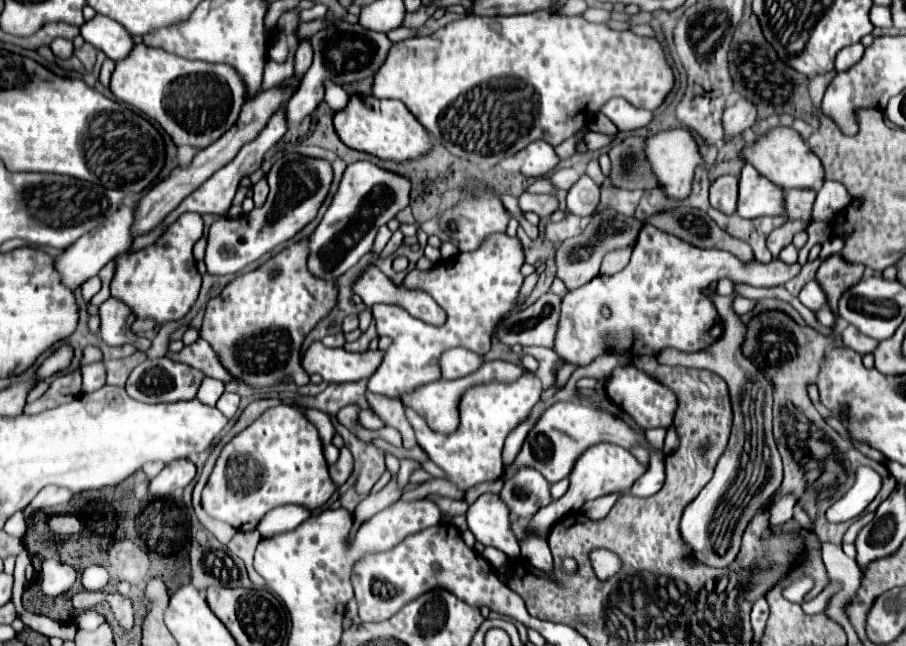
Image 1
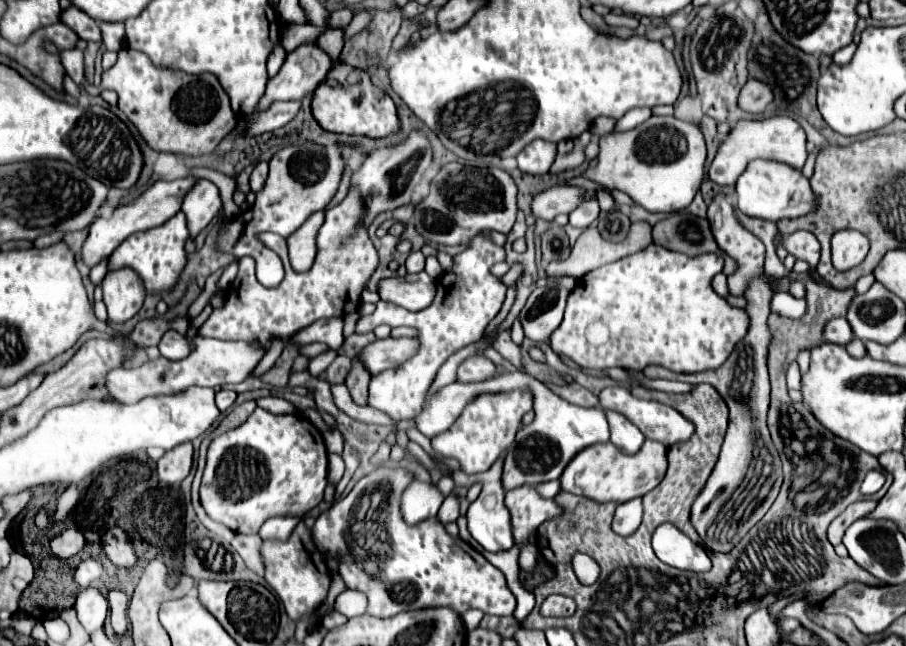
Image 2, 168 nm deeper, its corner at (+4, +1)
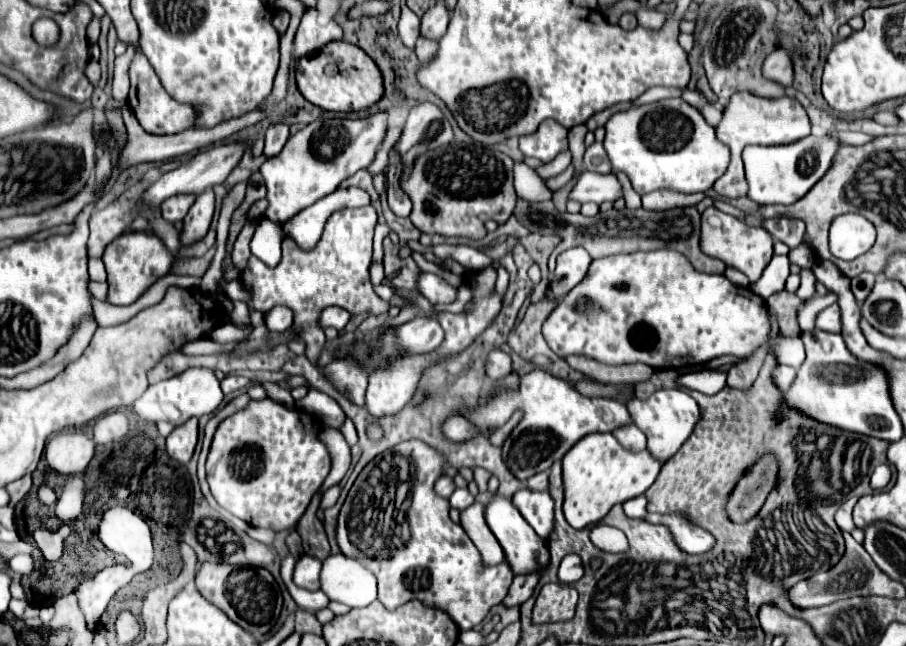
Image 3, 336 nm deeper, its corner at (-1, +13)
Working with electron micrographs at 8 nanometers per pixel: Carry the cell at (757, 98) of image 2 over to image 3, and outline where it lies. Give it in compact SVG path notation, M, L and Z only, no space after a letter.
M780 48L768 54L768 58L762 64L762 76L770 82L790 86L792 84L792 64L790 64L788 54Z

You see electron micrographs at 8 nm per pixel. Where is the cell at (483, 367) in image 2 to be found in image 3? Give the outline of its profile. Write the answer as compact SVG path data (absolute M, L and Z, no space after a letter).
M492 350L492 354L488 354L486 358L486 376L494 382L500 378L506 378L512 372L510 364L512 362L508 354L504 354L502 350Z

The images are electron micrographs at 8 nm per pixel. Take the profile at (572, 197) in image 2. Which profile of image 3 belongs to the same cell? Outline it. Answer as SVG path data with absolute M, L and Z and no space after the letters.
M582 172L570 192L570 200L576 200L580 204L584 204L584 202L602 204L606 200L614 202L620 196L622 196L622 186L620 186L616 174L612 174L612 172L610 174Z

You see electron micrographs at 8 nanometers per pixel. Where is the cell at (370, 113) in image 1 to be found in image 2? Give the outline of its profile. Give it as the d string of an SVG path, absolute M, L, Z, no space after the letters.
M339 60L333 62L327 78L313 90L311 112L321 128L337 134L383 138L399 128L397 108L389 94L375 86L365 70L347 66Z

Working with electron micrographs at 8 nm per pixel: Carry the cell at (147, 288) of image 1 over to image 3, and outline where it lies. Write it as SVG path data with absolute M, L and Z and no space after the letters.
M178 194L178 196L172 196L172 198L168 198L164 204L162 204L162 218L166 220L166 222L170 222L170 224L176 224L176 222L180 222L180 220L184 220L184 206L186 206L186 212L188 212L188 208L192 206L192 202L194 202L194 196L186 196L186 200L184 200L184 194Z

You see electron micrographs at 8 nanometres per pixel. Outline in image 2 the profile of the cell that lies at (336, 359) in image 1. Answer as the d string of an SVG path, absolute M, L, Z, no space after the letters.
M385 338L375 340L367 348L363 348L357 358L371 370L371 374L379 374L385 368L397 368L407 358L411 358L419 350L417 338Z

